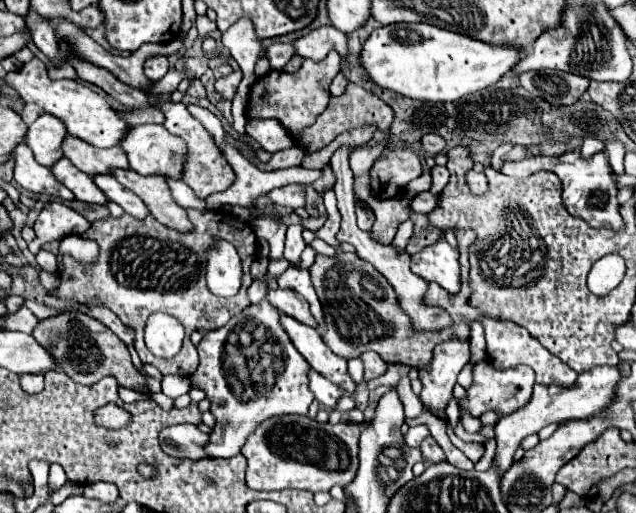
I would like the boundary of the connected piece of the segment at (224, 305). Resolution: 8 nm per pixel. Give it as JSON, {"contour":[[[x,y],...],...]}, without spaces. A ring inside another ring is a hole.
{"contour":[[[185,209],[189,215],[189,221],[193,223],[193,229],[187,233],[181,233],[177,229],[171,229],[163,223],[159,223],[151,213],[145,219],[135,219],[129,213],[123,213],[121,217],[105,217],[99,219],[95,223],[91,223],[87,237],[93,237],[99,241],[101,253],[99,253],[99,261],[97,265],[77,265],[77,261],[73,261],[71,257],[63,257],[63,269],[59,271],[59,287],[49,291],[49,295],[71,301],[71,303],[81,303],[81,305],[99,305],[99,307],[107,307],[111,309],[125,325],[131,325],[137,335],[135,335],[135,349],[141,357],[143,363],[149,363],[153,367],[157,367],[163,375],[175,373],[175,375],[189,375],[193,373],[193,369],[197,369],[197,349],[193,349],[193,343],[189,341],[189,335],[193,331],[213,331],[223,327],[231,317],[237,315],[237,305],[239,305],[239,313],[249,305],[247,301],[247,287],[251,285],[251,277],[249,277],[249,265],[255,259],[255,231],[249,223],[245,221],[235,221],[235,217],[229,211],[199,211],[199,209]],[[213,237],[225,237],[229,243],[233,243],[237,247],[237,253],[241,257],[241,267],[243,267],[243,283],[241,289],[235,297],[223,299],[223,297],[215,297],[207,285],[205,285],[205,245],[209,245],[209,241],[213,241]],[[155,311],[163,311],[171,317],[175,317],[183,327],[185,327],[185,341],[181,351],[173,357],[173,359],[159,359],[155,355],[149,353],[149,349],[143,343],[143,329],[147,323],[147,317]]]}

